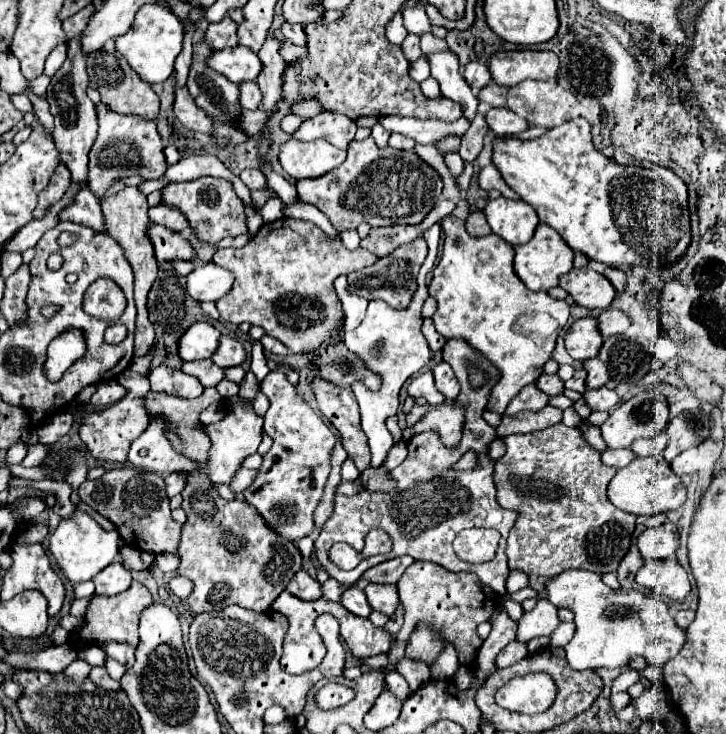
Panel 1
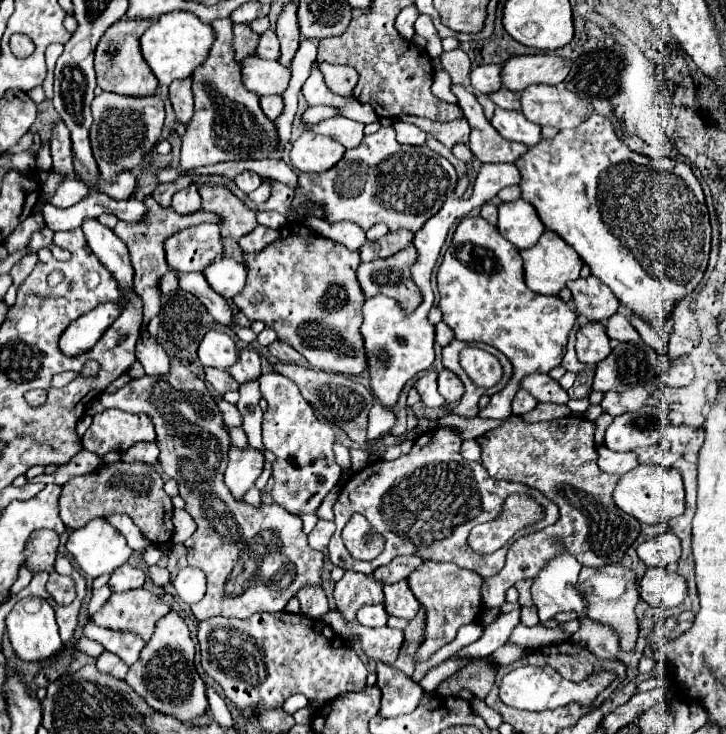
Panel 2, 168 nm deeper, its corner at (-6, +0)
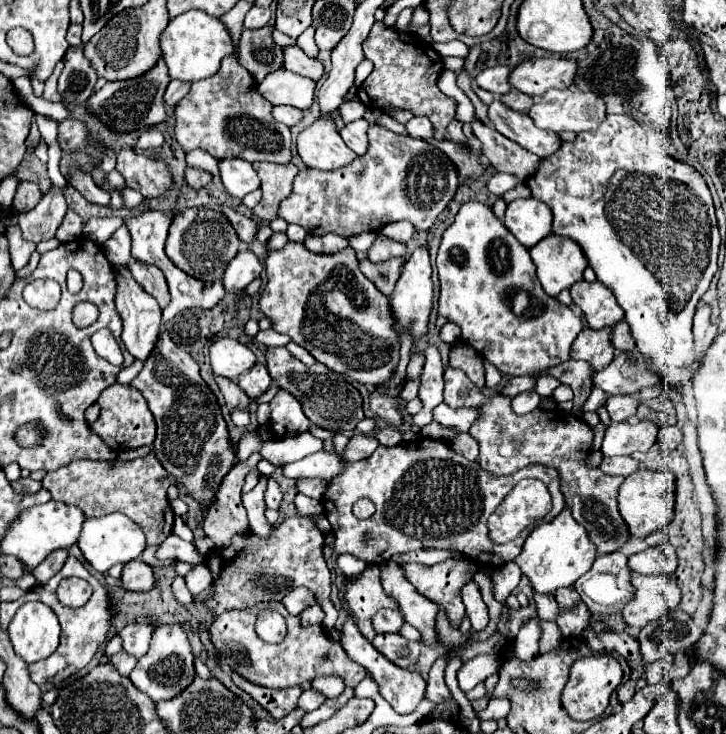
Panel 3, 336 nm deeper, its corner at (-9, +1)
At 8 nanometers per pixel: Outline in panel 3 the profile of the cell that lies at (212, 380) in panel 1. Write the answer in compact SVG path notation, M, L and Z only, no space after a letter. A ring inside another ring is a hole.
M217 377L215 381L217 381L217 385L219 385L219 389L221 389L221 393L225 397L225 403L227 403L231 413L233 411L247 411L249 409L251 399L239 389L239 385L235 385L233 381L227 381L225 377Z

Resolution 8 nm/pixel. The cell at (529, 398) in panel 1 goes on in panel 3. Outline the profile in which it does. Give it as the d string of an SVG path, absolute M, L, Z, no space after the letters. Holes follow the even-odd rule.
M525 391L517 397L513 397L513 411L517 415L523 415L523 413L529 413L529 411L537 409L539 403L541 403L541 397L535 391Z

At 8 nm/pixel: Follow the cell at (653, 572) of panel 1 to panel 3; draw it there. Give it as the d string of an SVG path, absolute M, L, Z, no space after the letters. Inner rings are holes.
M631 573L631 585L635 589L635 597L621 609L623 621L629 627L643 629L663 613L673 611L681 601L679 587L667 575L643 577Z

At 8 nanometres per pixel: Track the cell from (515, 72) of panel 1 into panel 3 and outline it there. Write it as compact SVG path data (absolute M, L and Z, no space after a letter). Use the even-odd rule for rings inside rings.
M529 59L511 73L511 85L531 97L541 97L547 89L567 89L577 75L577 61L571 59Z

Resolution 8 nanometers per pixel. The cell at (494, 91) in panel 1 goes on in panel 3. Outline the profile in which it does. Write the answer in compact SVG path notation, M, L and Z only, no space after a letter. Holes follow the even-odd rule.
M511 91L511 93L503 95L501 101L503 101L507 107L511 107L511 109L515 109L515 111L519 111L519 113L525 113L525 115L529 113L529 109L531 109L531 105L533 105L533 97L525 95L525 93L521 93L521 91Z

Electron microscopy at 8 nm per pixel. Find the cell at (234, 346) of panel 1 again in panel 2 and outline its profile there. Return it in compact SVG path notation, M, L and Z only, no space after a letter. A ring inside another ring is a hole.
M252 348L238 350L238 362L232 364L228 368L228 372L240 384L248 382L248 380L256 380L260 376L260 354L254 352Z

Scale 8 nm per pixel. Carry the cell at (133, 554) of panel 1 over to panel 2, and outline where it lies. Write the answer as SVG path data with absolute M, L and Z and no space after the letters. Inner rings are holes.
M152 566L152 568L150 568L150 578L152 578L152 582L158 584L158 586L166 586L166 584L170 582L168 570L166 570L166 568L160 568L160 566Z

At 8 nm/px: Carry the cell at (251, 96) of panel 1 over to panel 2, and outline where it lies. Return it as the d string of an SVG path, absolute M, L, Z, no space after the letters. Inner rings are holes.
M260 96L260 108L270 120L274 120L274 118L280 116L284 102L282 102L280 96Z

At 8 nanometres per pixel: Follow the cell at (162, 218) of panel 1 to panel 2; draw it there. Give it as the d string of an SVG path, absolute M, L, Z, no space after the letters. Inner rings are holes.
M190 184L188 188L176 192L174 198L172 198L170 208L174 212L178 212L178 214L194 214L194 212L198 212L202 206L200 206L200 194L196 190L196 184Z

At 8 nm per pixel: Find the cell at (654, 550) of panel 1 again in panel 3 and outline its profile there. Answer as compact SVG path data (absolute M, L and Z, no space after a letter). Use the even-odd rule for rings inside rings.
M669 543L649 547L629 557L629 569L639 575L671 575L677 569L675 549Z

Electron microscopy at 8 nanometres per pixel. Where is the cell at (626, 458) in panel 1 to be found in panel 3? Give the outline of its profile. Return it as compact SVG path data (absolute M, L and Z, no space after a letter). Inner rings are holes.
M605 457L599 467L601 467L601 471L607 473L607 475L627 477L627 475L631 475L633 471L637 471L637 469L641 467L641 463L635 461L633 457Z

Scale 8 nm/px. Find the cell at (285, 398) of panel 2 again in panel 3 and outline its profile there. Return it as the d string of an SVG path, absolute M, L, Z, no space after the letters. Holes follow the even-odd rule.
M281 389L277 397L271 401L269 427L275 433L275 437L293 437L293 435L305 433L309 425L311 421L307 421L299 401L291 393Z

